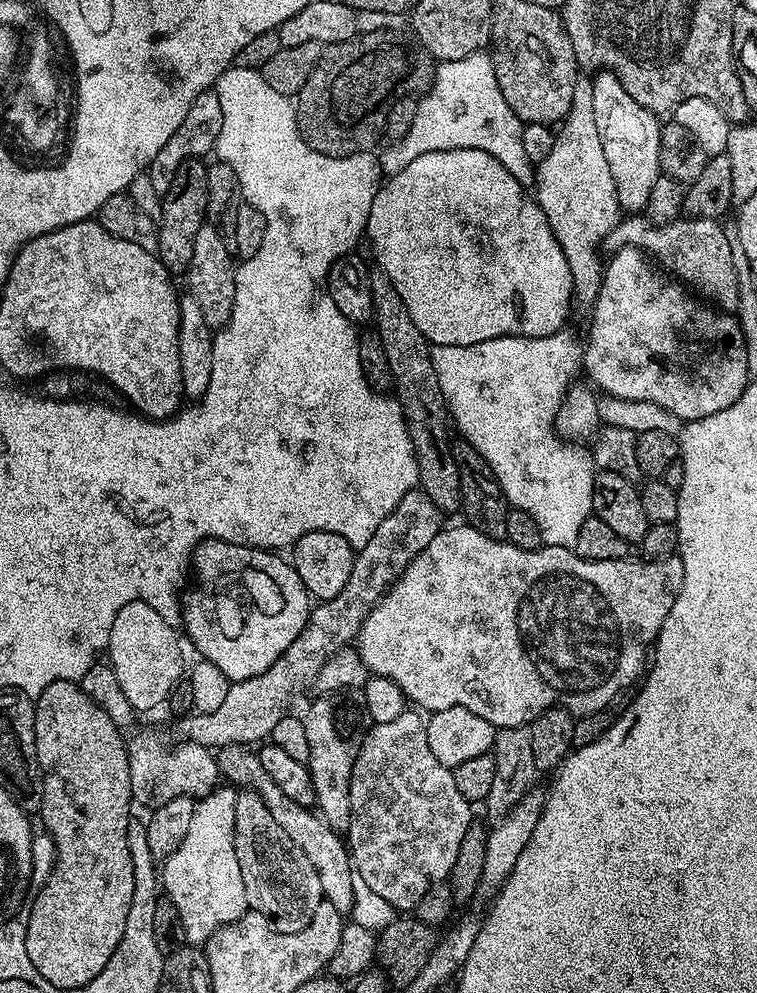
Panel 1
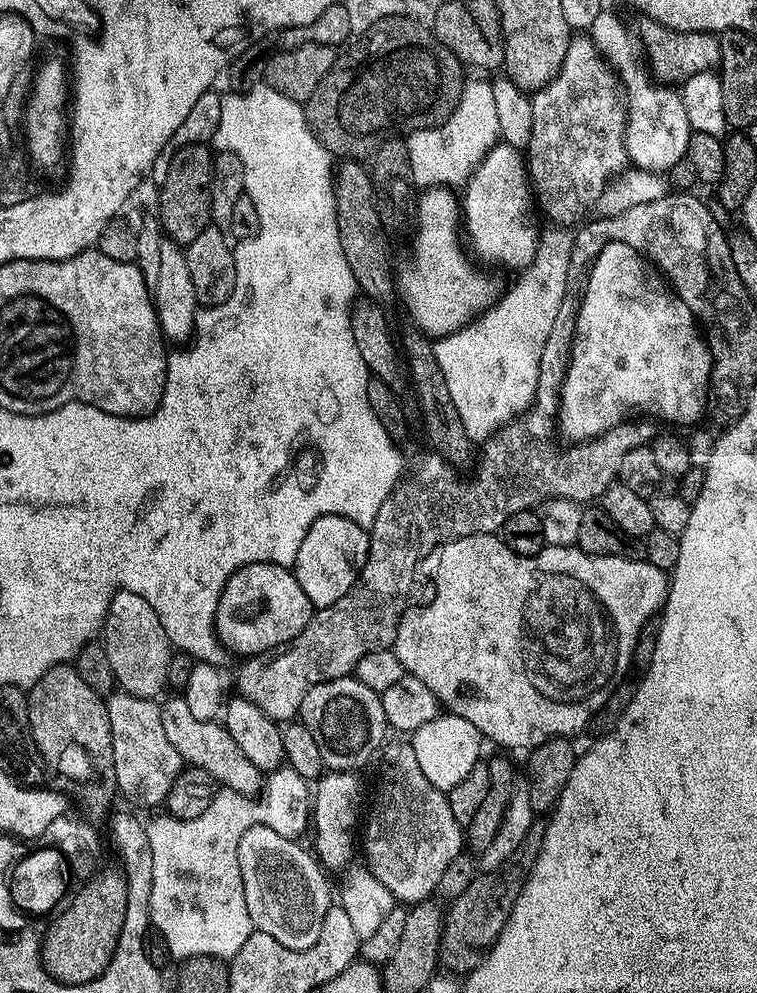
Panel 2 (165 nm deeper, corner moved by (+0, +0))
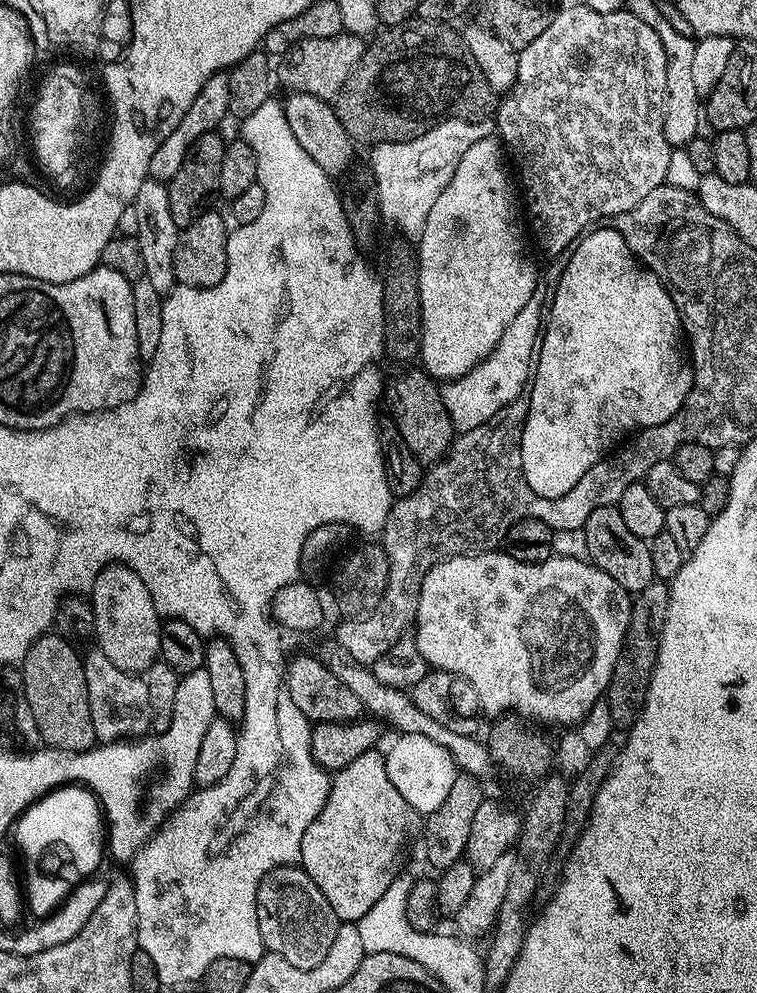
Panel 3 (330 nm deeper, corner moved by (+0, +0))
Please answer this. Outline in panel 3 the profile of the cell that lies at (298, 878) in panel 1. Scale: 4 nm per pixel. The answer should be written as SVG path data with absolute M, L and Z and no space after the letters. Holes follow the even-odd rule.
M288 867L274 868L260 881L256 892L258 930L262 930L262 942L269 953L286 958L298 970L310 970L330 954L338 921L330 902L326 902L322 890L314 886L303 868Z

